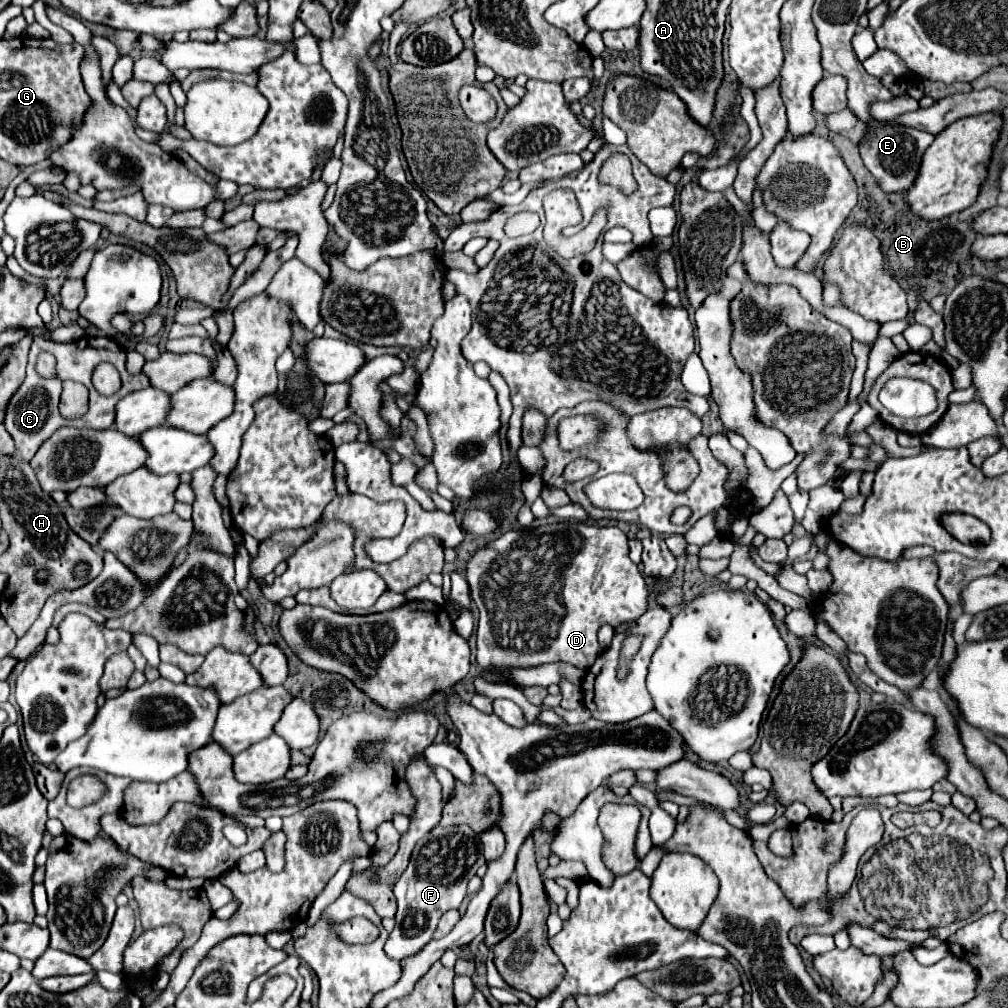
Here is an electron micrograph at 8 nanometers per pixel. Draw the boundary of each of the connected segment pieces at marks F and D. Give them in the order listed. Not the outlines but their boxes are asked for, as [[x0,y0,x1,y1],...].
[[385,825,485,961],[465,521,653,671]]

